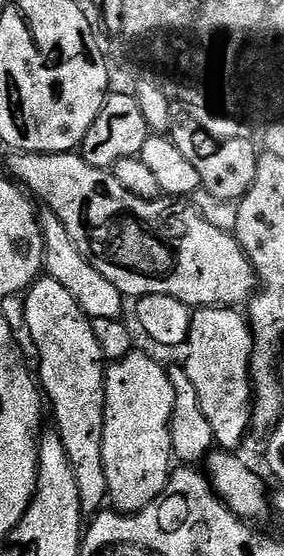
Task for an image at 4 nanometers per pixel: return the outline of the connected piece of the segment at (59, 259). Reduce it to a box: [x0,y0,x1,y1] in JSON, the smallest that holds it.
[39,212,123,318]

